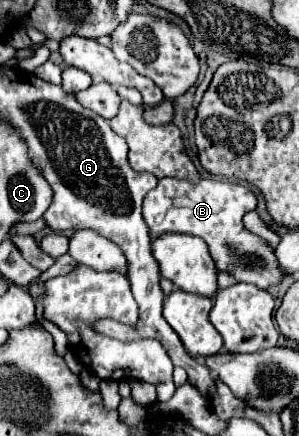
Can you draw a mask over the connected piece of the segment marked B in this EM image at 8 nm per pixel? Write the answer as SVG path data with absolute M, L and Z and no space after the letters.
M161 178L157 188L153 188L145 196L143 218L149 226L151 238L165 232L199 236L207 242L219 270L229 272L237 282L249 282L259 288L269 288L271 284L283 280L281 270L277 270L273 248L265 240L249 234L241 222L243 214L255 210L255 206L255 194L241 184L231 184L215 178L203 178L199 184L177 178Z

